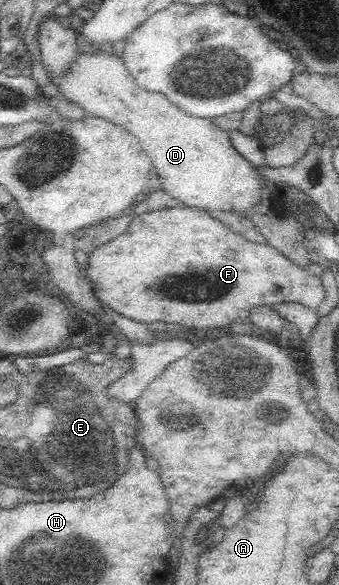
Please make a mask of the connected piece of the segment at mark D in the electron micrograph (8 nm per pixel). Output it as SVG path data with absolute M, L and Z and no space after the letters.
M98 48L92 49L91 51L85 53L78 52L74 67L72 67L72 69L70 69L70 71L68 71L64 77L60 77L60 79L54 79L53 83L54 85L58 86L61 95L63 95L65 99L70 99L71 103L74 103L80 108L84 109L87 115L102 118L109 122L112 121L112 123L116 123L117 126L128 130L132 136L140 141L145 153L151 157L152 167L154 167L158 173L157 185L162 183L162 189L166 192L166 194L178 200L180 205L182 205L182 203L184 203L184 205L190 205L190 207L192 207L192 205L196 205L196 209L206 209L206 211L208 211L208 209L220 209L220 211L226 211L226 213L232 213L247 218L251 212L256 212L253 211L253 209L261 204L261 192L264 191L262 189L266 187L263 182L264 179L261 177L260 172L257 170L256 166L252 165L245 157L242 157L242 155L236 151L236 148L230 141L229 132L222 130L222 128L214 124L211 118L197 118L188 115L160 93L149 93L148 91L141 89L134 81L134 78L130 75L130 72L126 69L123 60L112 55L110 50L100 50Z

